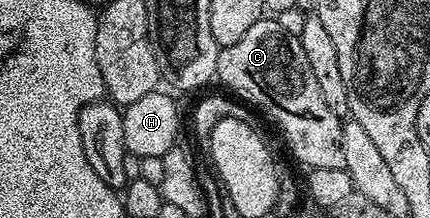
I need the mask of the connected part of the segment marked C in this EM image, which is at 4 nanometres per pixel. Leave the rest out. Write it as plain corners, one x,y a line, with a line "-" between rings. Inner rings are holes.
260,18
234,45
220,48
216,79
224,82
241,103
257,112
260,110
270,122
276,123
293,157
305,163
305,168
344,169
346,153
342,153
341,116
326,105
299,38
272,19
275,18

